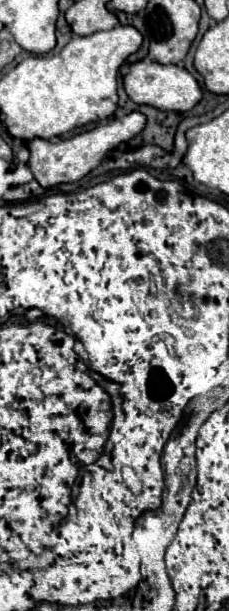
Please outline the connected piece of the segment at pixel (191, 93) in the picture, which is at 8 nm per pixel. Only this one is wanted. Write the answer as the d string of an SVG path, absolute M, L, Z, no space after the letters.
M139 60L131 64L129 74L123 78L123 88L135 104L153 106L165 112L185 112L191 110L201 100L201 88L197 80L181 66L163 66L151 60Z

